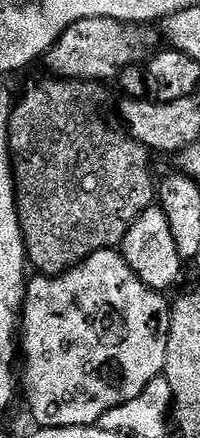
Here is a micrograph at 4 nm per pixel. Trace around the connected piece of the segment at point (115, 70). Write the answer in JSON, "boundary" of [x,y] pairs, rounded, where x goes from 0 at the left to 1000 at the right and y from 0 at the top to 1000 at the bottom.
{"boundary":[[[550,39],[395,43],[335,62],[335,71],[315,71],[300,89],[245,110],[215,148],[245,155],[230,160],[260,174],[315,176],[330,185],[560,187],[625,153],[720,142],[770,119],[765,84],[725,66],[740,64],[685,64]]]}

